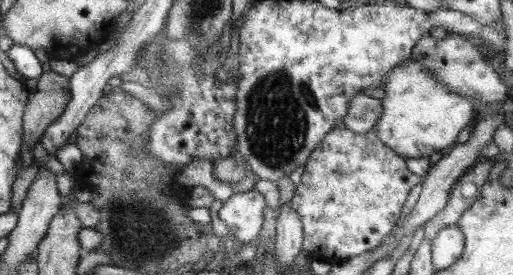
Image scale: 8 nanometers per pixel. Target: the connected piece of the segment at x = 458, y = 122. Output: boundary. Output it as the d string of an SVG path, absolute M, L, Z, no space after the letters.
M412 59L408 64L398 65L389 71L383 89L386 95L381 99L381 118L373 129L387 145L397 151L398 155L405 156L406 159L429 158L432 153L440 152L440 149L454 145L458 133L472 119L473 99L469 99L468 95L457 95L453 88L441 83L441 80L437 79L437 75L433 75L433 71L429 71L429 67L423 67L421 63Z

